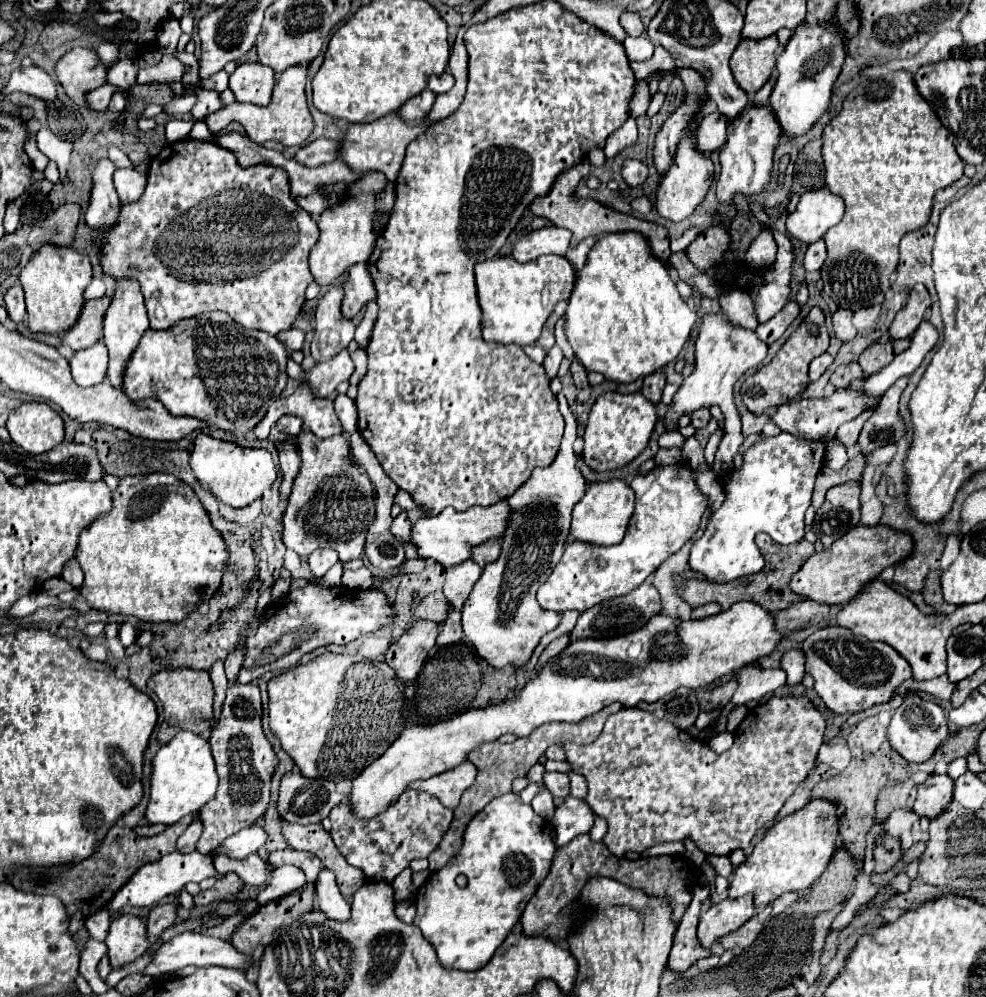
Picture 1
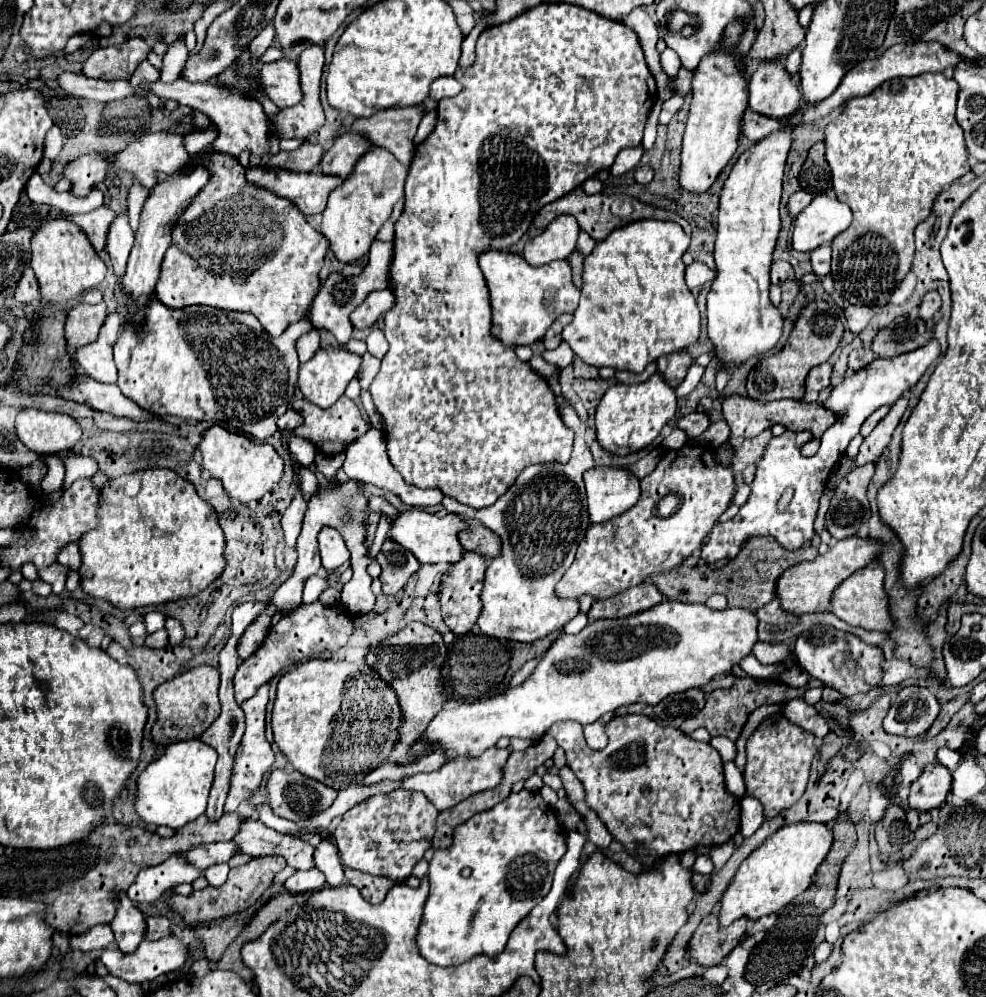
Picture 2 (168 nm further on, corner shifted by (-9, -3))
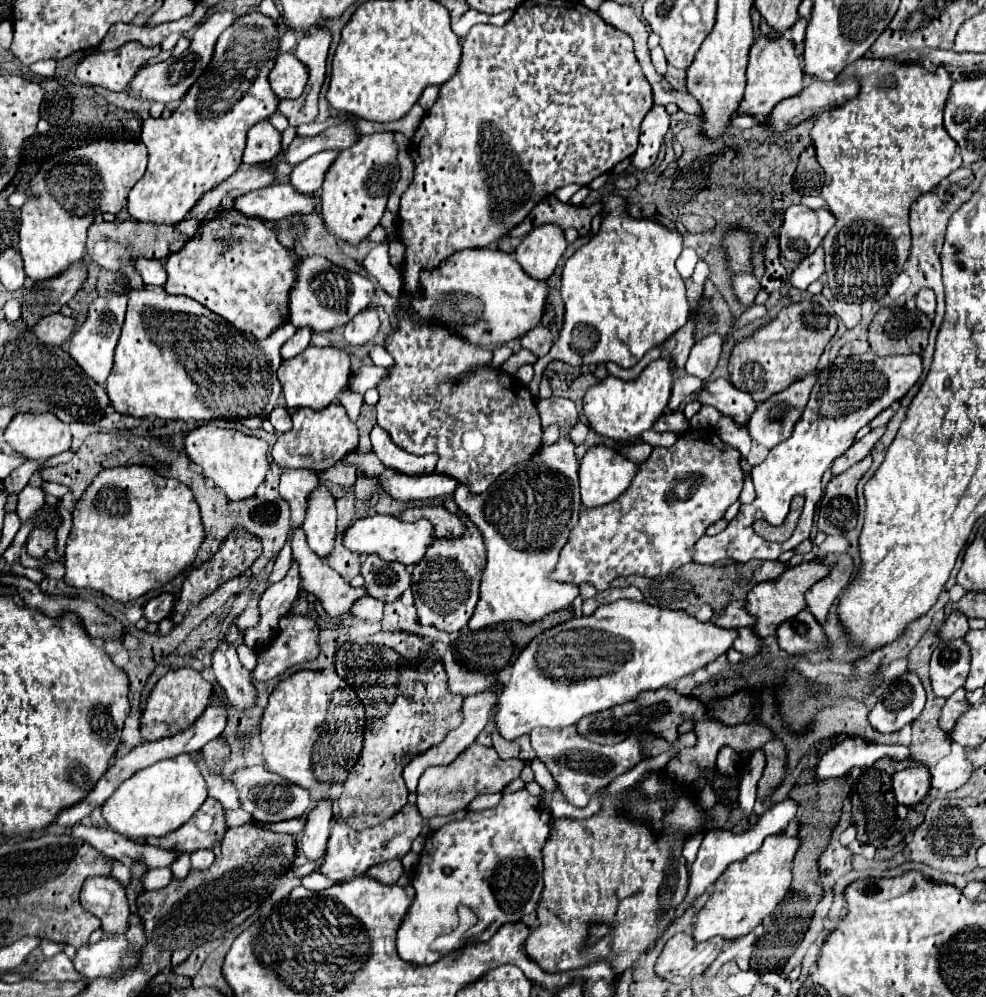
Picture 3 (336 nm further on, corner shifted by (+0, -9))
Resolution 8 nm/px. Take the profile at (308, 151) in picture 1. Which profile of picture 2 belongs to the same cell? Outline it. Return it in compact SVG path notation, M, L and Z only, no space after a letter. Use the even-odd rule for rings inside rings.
M306 141L296 151L278 151L264 163L264 167L266 169L280 167L280 169L290 169L290 171L314 171L322 159L322 153L324 151L320 149L318 143Z

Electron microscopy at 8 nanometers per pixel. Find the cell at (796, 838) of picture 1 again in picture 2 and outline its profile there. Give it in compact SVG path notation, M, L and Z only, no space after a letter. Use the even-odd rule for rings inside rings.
M794 823L778 829L770 835L758 849L754 849L744 863L738 867L732 883L722 893L718 923L728 927L740 917L756 921L786 907L794 897L798 897L814 877L814 869L830 851L830 829L824 823Z

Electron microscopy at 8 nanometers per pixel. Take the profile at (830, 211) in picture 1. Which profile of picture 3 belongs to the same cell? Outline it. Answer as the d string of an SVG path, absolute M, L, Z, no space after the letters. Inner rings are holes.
M791 205L785 211L785 219L779 233L779 249L787 261L799 263L811 255L835 225L835 217L829 209L809 209L803 205Z

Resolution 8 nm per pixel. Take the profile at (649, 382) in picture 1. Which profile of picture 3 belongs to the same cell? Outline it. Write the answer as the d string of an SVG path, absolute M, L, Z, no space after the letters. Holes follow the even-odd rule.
M689 319L689 323L679 329L673 337L669 337L669 341L663 343L663 357L669 357L677 371L683 371L685 361L689 357L689 349L693 345L693 331L695 331L695 323Z

